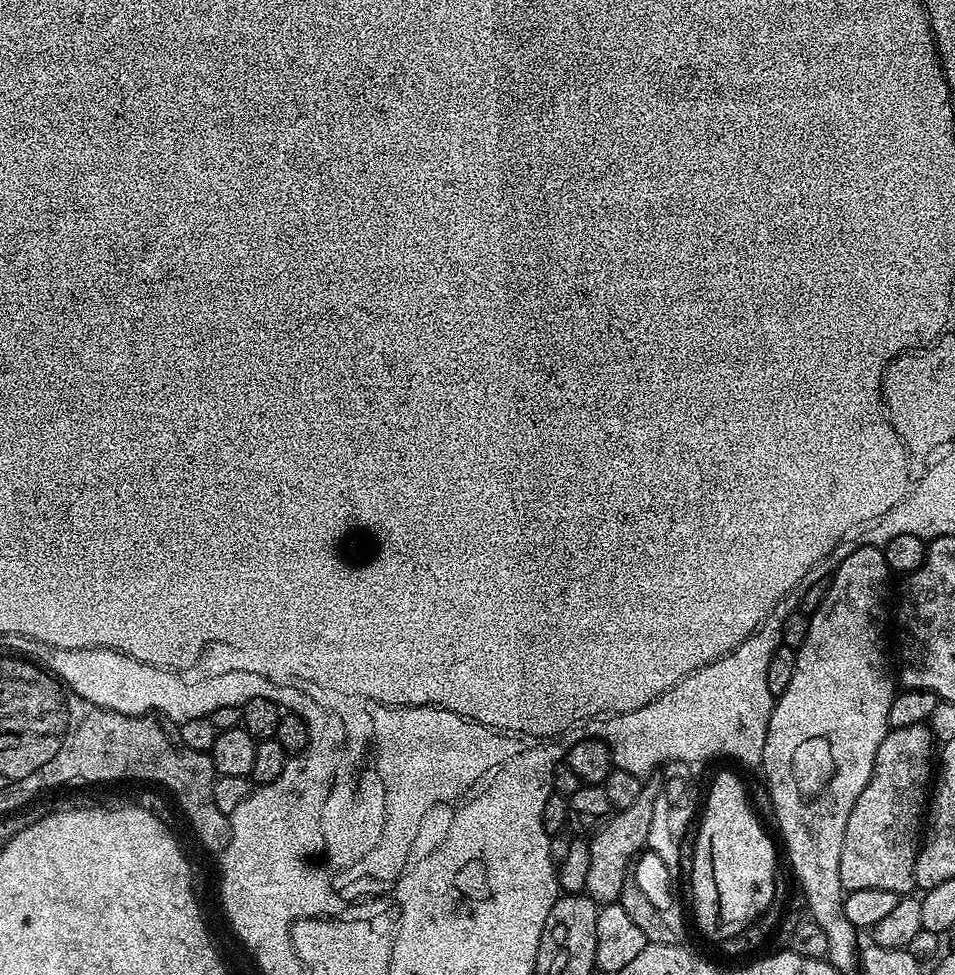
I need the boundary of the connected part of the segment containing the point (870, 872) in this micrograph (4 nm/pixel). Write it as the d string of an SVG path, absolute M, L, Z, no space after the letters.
M915 724L914 726L902 726L901 728L891 729L888 737L882 742L882 746L878 746L876 768L872 771L872 777L866 782L866 790L862 790L862 794L858 794L858 802L854 802L854 810L850 810L850 818L846 822L842 875L840 878L845 893L853 892L854 890L874 890L877 888L878 890L890 890L897 894L908 894L911 893L908 891L913 891L916 888L914 866L916 865L916 855L919 854L922 843L922 821L926 816L926 797L929 795L930 785L934 780L934 748L932 752L932 744L934 745L934 737L931 727L928 724Z

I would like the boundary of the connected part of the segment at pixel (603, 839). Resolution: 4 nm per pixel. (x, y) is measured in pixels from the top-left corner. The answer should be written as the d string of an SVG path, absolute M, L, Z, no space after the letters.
M645 779L640 785L640 793L636 801L630 802L630 806L619 809L615 814L609 816L607 822L601 828L597 828L591 837L588 845L590 871L586 877L586 892L596 901L597 905L617 903L624 885L629 883L630 869L646 848L650 820L653 817L654 802L658 798L660 785L659 779Z

